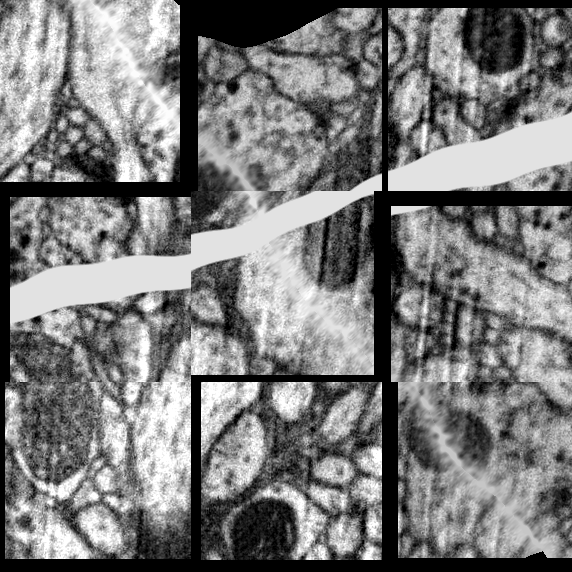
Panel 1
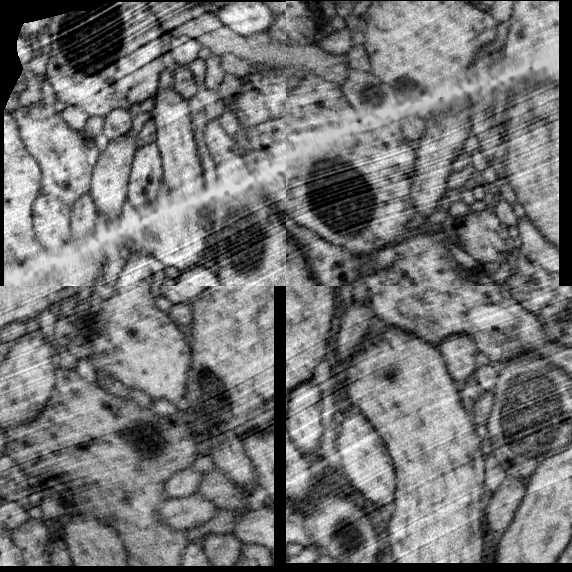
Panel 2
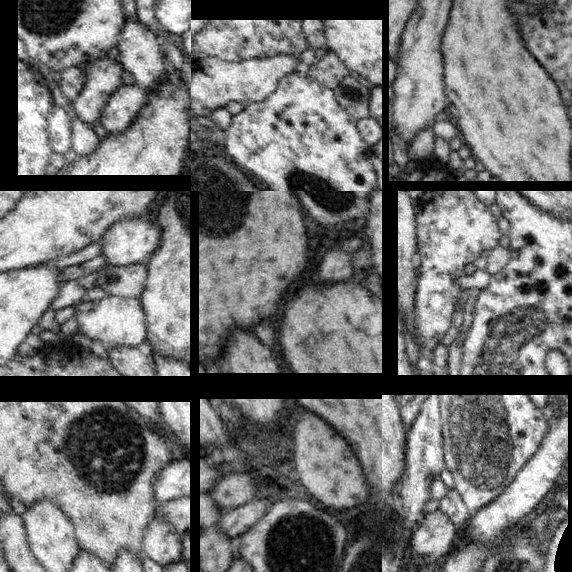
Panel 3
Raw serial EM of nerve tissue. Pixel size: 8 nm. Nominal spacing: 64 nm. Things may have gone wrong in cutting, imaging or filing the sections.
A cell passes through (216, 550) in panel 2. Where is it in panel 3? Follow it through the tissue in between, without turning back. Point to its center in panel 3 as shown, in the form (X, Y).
(163, 545)

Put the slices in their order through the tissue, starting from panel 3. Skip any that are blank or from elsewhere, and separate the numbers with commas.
3, 1, 2

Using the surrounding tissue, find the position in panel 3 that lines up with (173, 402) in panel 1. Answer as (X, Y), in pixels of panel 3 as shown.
(381, 410)

